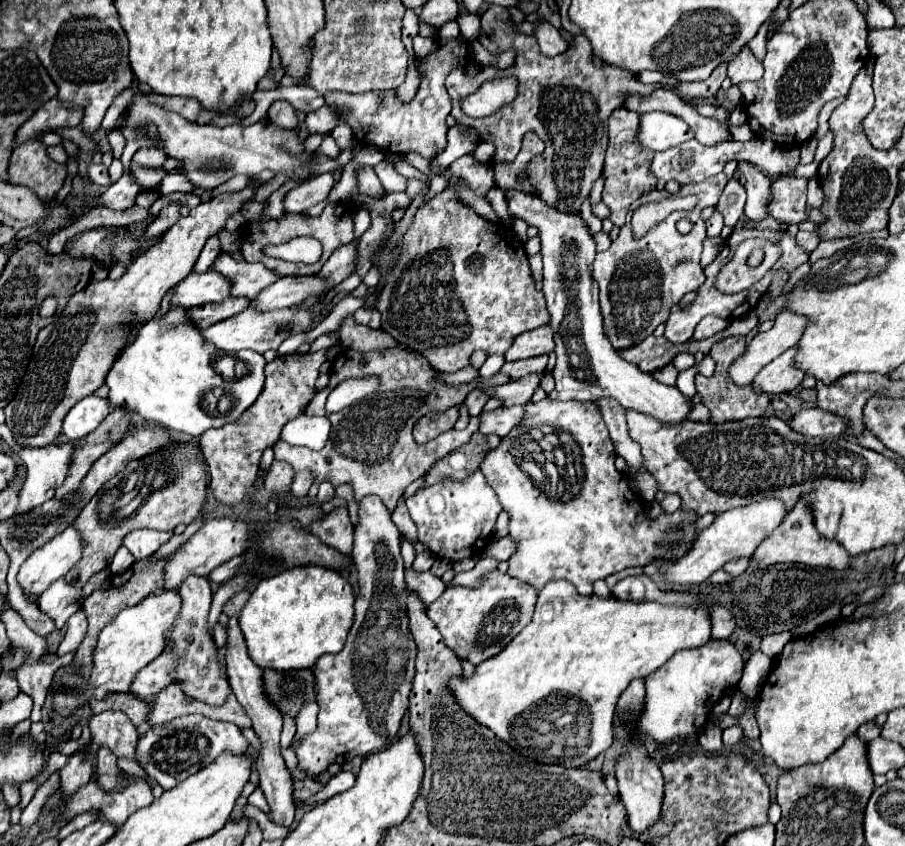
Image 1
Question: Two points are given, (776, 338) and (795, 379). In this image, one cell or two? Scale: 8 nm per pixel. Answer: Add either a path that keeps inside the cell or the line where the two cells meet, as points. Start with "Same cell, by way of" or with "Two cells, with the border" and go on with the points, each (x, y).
Two cells, with the border (753, 383), (758, 372), (766, 364), (778, 358), (780, 354), (789, 350), (792, 346), (798, 345)

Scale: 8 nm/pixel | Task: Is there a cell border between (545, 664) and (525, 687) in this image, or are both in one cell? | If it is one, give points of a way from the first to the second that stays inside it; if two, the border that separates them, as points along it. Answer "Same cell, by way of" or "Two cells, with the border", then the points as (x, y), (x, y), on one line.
Same cell, by way of (536, 674)

